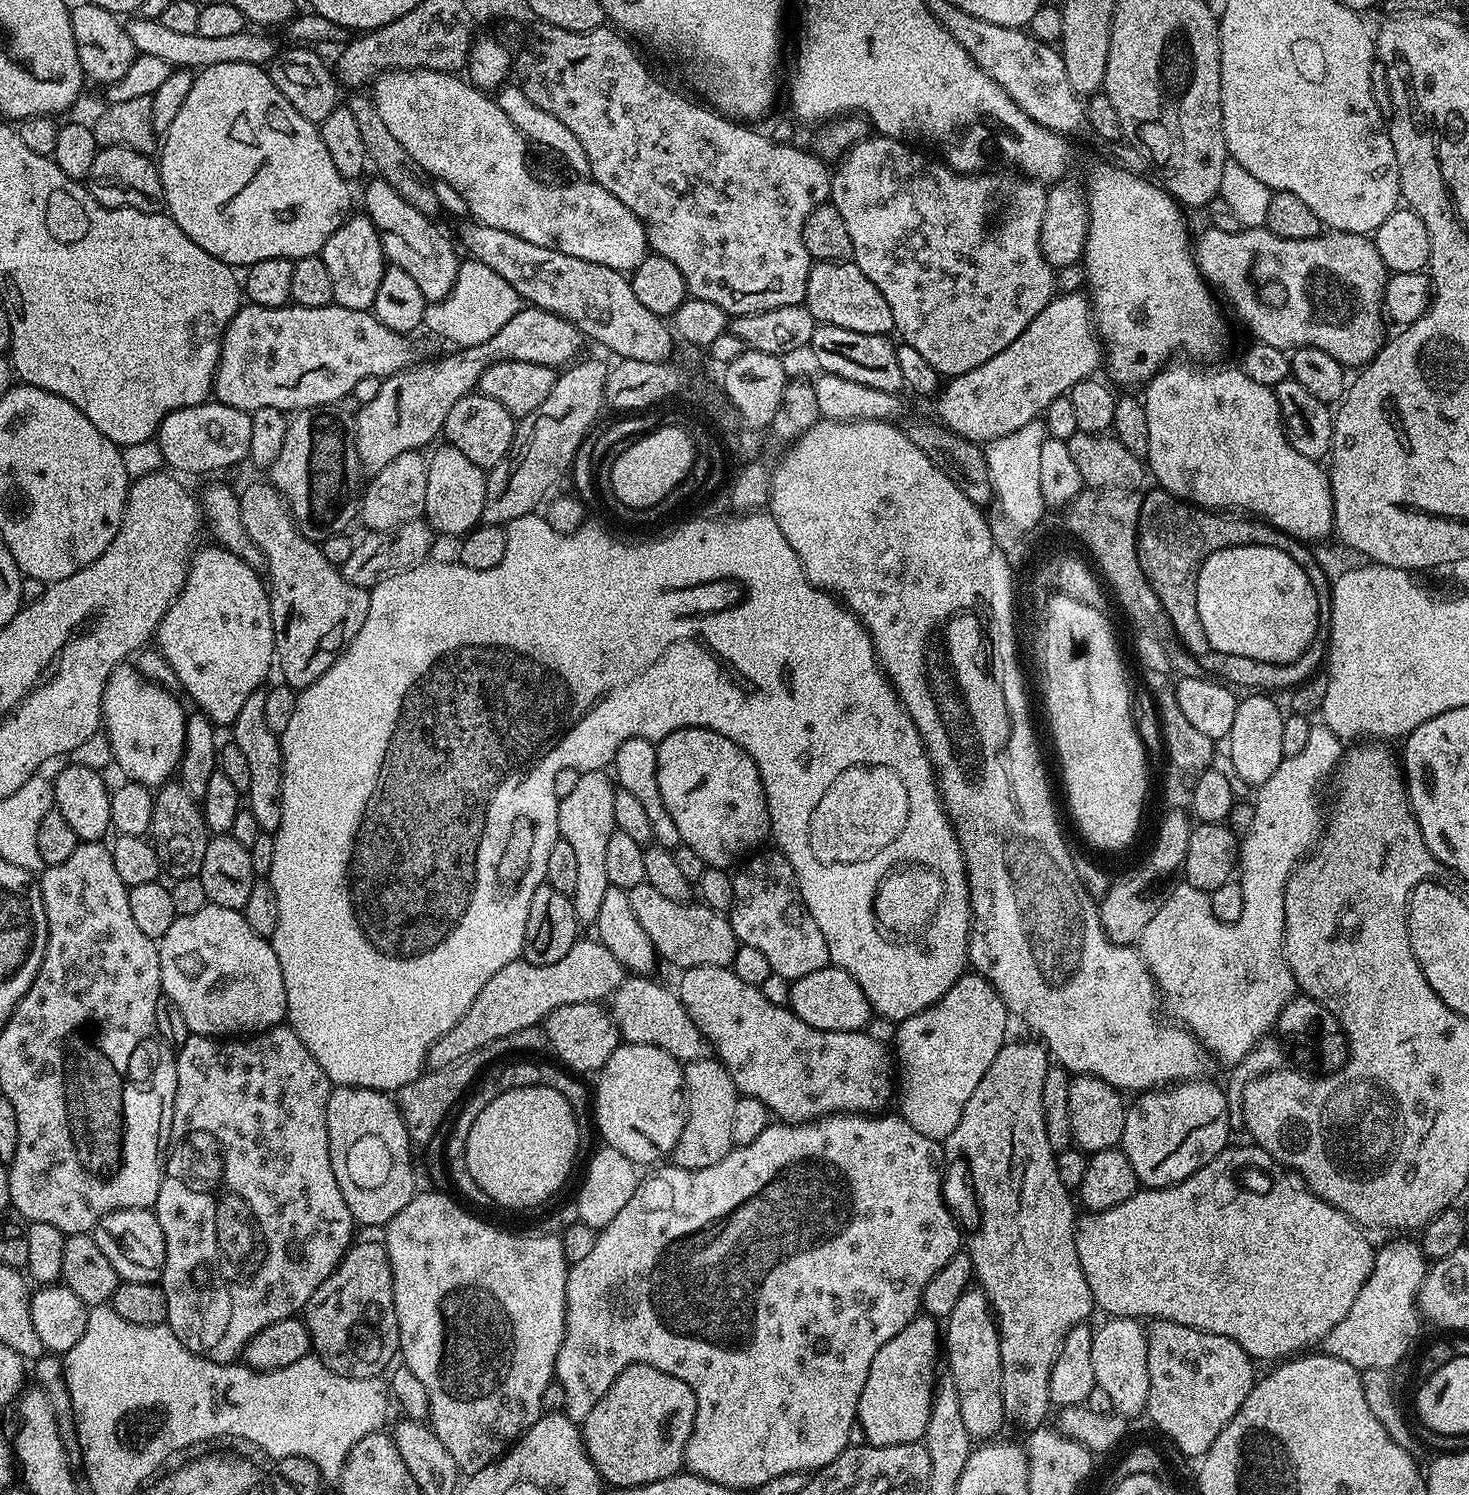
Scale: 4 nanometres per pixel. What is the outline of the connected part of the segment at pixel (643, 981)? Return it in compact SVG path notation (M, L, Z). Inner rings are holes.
M632 974L625 979L610 997L610 1015L621 1037L629 1044L658 1046L681 1062L698 1060L705 1055L704 1036L698 1026L694 1026L679 995L673 989L671 992L670 989L655 984L648 976Z

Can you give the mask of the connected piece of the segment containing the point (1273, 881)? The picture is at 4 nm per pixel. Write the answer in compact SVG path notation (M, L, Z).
M1323 722L1313 723L1310 730L1310 738L1306 741L1302 754L1285 756L1284 761L1278 766L1278 770L1274 770L1274 774L1270 774L1270 778L1266 778L1266 782L1255 789L1254 801L1256 800L1256 805L1252 808L1252 821L1249 822L1248 833L1242 836L1242 843L1238 848L1238 881L1241 884L1242 897L1245 898L1242 916L1238 921L1233 924L1223 924L1214 916L1209 893L1198 890L1186 882L1180 882L1176 889L1173 887L1165 895L1162 910L1158 910L1158 914L1154 914L1154 918L1150 918L1150 926L1146 926L1146 930L1138 941L1138 951L1144 957L1148 972L1152 975L1153 980L1156 981L1156 987L1162 997L1163 1007L1167 1011L1169 1008L1173 1012L1171 1015L1200 1041L1200 1045L1211 1053L1215 1059L1217 1056L1222 1063L1228 1064L1227 1066L1235 1066L1239 1060L1246 1058L1246 1054L1250 1054L1250 1050L1254 1050L1254 1046L1259 1040L1265 1039L1275 1029L1278 1014L1282 1014L1286 1002L1290 1002L1293 996L1297 995L1297 982L1293 978L1292 971L1289 970L1288 963L1284 957L1284 891L1286 890L1286 882L1290 878L1290 874L1296 869L1296 865L1316 847L1326 827L1326 812L1325 809L1320 809L1320 787L1327 780L1329 783L1330 777L1333 775L1334 769L1339 765L1345 751L1345 745L1336 737L1334 730L1327 728Z

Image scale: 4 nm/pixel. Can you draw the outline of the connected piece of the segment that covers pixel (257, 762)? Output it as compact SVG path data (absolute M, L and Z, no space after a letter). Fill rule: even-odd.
M266 691L250 694L238 718L230 725L231 739L242 750L250 766L250 790L246 793L246 807L252 811L262 832L276 833L282 822L282 778L284 759L280 753L280 737L266 726Z

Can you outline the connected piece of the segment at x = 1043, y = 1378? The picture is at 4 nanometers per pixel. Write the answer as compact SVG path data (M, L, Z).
M1020 1040L1017 1044L1005 1043L1000 1049L998 1058L990 1062L989 1069L982 1076L981 1082L975 1087L962 1110L961 1121L952 1133L949 1134L946 1144L960 1156L968 1159L968 1172L972 1175L972 1188L976 1191L976 1200L980 1203L980 1229L972 1236L972 1241L967 1241L966 1251L972 1261L972 1270L979 1287L983 1289L995 1321L999 1327L1001 1348L1001 1394L1004 1403L1004 1414L1009 1421L1016 1423L1018 1427L1024 1428L1025 1433L1041 1427L1048 1416L1048 1408L1052 1404L1050 1398L1050 1374L1054 1370L1054 1362L1060 1353L1062 1342L1066 1334L1076 1324L1085 1323L1088 1315L1094 1312L1090 1286L1086 1286L1086 1274L1082 1274L1082 1262L1078 1262L1078 1250L1076 1249L1076 1222L1078 1212L1072 1209L1070 1189L1062 1186L1062 1178L1058 1178L1058 1166L1056 1165L1056 1153L1050 1146L1050 1138L1046 1138L1046 1118L1042 1110L1042 1086L1046 1082L1046 1074L1050 1067L1050 1053L1043 1043L1031 1044L1028 1040Z

